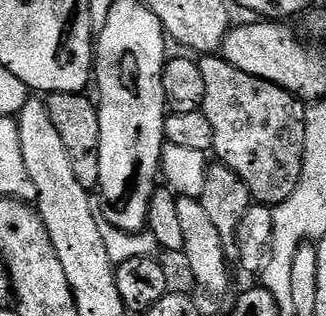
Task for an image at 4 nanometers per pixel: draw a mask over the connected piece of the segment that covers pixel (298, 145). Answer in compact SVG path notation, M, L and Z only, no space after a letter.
M206 54L200 64L206 86L203 110L215 129L216 158L243 177L243 185L258 204L287 201L303 173L306 104L271 81L235 69L216 54Z

